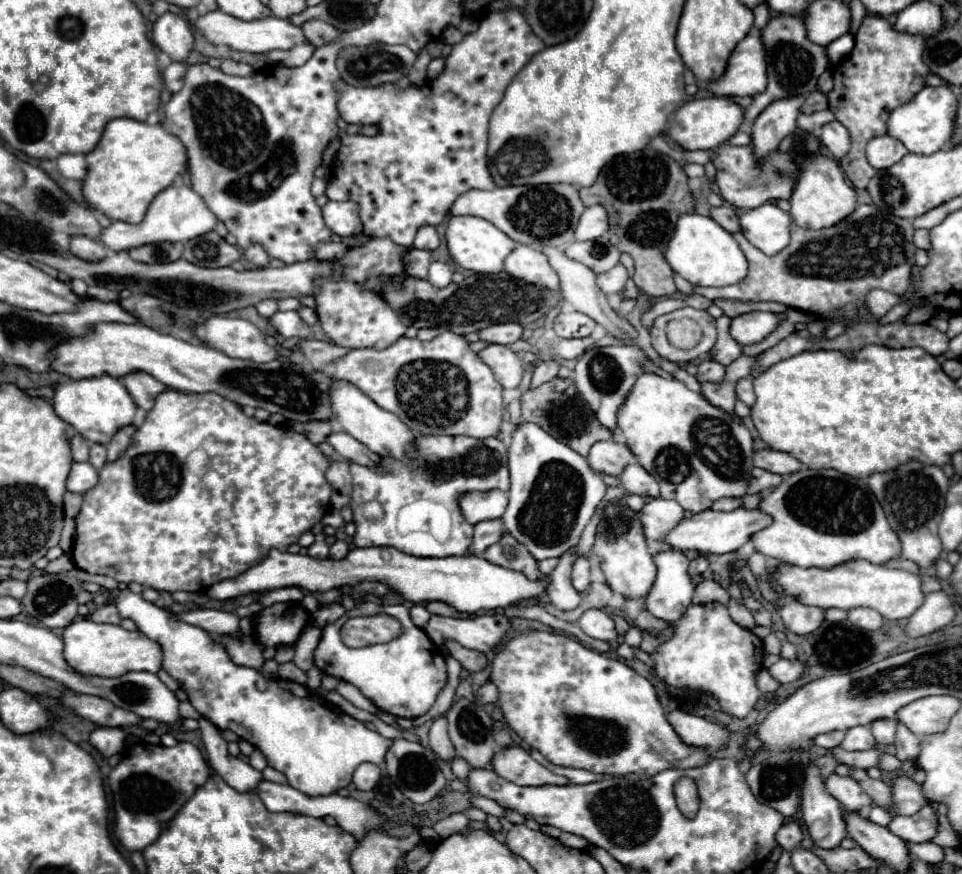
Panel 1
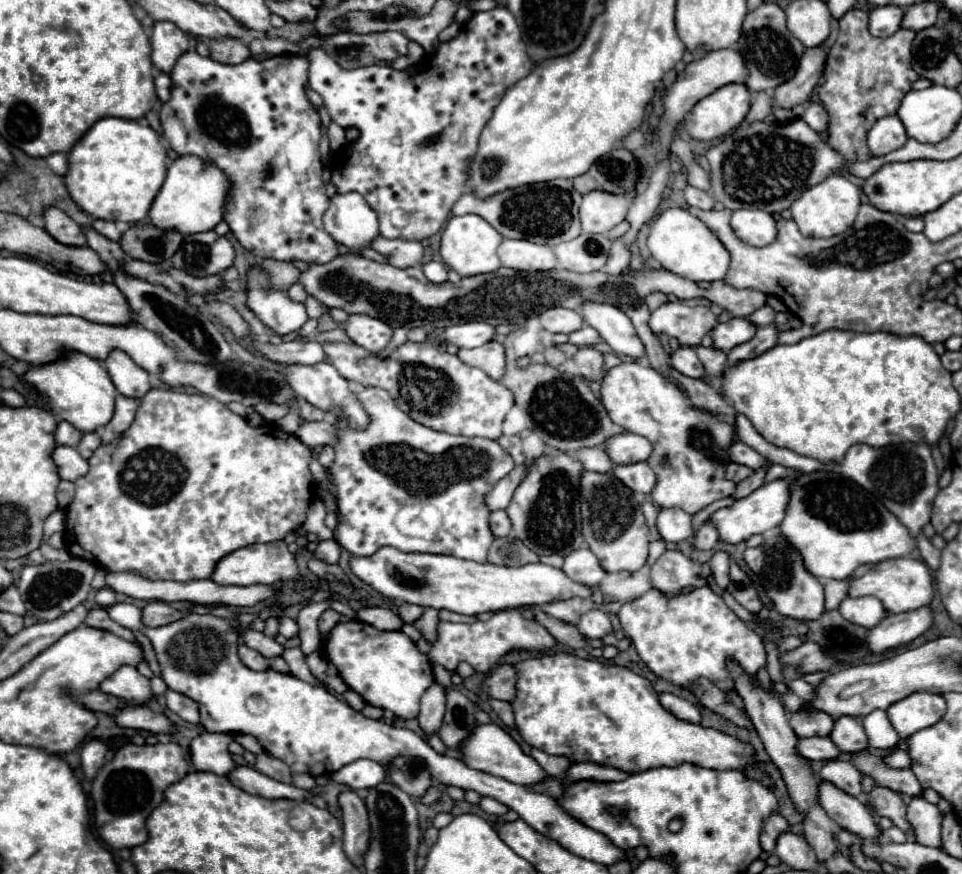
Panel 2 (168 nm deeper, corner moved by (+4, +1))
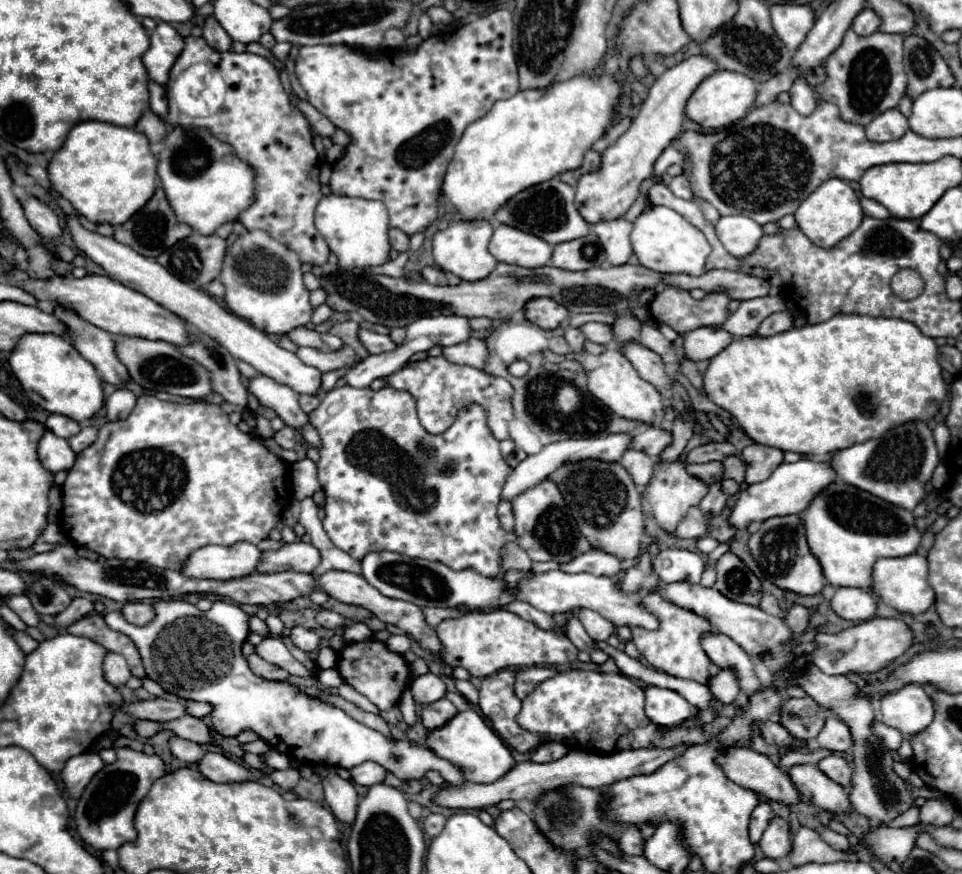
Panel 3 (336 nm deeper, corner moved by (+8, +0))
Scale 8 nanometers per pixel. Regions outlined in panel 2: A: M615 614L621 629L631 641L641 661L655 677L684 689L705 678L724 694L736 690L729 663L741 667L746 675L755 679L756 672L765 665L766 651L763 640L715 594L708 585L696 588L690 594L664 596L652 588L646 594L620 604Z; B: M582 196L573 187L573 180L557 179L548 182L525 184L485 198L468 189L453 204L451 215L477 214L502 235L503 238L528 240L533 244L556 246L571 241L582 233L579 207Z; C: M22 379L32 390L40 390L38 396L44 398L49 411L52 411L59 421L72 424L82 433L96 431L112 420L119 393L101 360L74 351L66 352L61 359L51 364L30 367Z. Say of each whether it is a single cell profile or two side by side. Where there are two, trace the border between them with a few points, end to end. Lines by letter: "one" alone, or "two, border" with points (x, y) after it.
A: one
B: one
C: one

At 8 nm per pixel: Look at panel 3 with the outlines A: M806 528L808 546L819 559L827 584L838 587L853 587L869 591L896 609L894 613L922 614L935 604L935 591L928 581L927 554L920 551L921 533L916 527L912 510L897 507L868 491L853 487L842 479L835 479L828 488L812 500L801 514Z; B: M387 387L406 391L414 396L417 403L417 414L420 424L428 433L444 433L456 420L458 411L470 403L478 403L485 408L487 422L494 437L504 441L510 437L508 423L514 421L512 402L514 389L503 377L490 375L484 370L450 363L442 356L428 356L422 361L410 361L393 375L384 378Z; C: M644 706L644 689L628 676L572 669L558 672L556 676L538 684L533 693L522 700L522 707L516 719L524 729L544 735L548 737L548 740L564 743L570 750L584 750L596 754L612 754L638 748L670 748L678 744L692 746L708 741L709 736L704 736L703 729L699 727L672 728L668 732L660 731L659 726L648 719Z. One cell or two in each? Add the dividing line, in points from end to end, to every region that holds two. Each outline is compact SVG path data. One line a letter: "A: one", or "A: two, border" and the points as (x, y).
A: two, border (919, 551), (904, 556), (881, 557), (872, 566), (872, 592)
B: one
C: one

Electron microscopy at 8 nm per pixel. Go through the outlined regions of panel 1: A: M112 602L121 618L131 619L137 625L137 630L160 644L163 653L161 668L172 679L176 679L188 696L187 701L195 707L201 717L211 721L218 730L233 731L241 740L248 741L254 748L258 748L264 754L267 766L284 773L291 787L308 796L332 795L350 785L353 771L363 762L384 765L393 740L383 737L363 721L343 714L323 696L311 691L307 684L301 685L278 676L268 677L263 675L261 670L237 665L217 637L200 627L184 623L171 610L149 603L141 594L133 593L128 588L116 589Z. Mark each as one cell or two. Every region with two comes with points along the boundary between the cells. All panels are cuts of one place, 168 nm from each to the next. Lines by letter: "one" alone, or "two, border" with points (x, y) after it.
A: one

